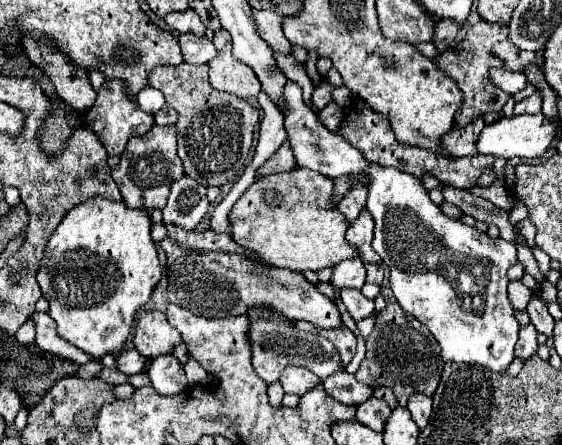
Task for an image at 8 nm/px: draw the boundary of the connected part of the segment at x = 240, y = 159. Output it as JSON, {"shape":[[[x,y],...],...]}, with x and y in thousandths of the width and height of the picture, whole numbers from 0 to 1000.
{"shape":[[[320,144],[281,148],[263,171],[270,198],[295,216],[295,234],[317,252],[317,351],[327,369],[327,387],[363,418],[399,418],[416,409],[438,364],[452,283],[463,252],[431,220],[402,207],[384,207],[370,184],[370,148]]]}

